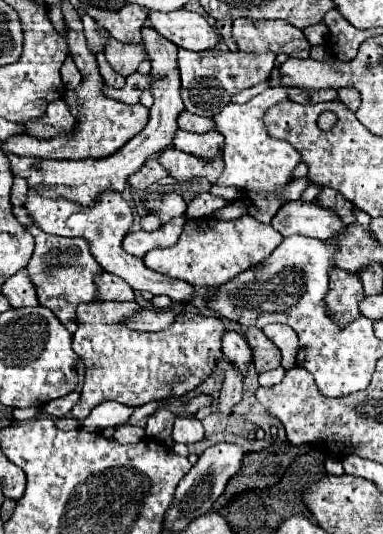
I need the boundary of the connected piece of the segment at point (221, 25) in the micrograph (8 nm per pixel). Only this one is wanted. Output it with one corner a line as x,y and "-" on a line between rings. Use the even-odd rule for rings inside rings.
216,21
216,29
222,35
222,39
228,45
228,49
230,51
238,51
238,45
234,43
234,37
232,37
232,21

